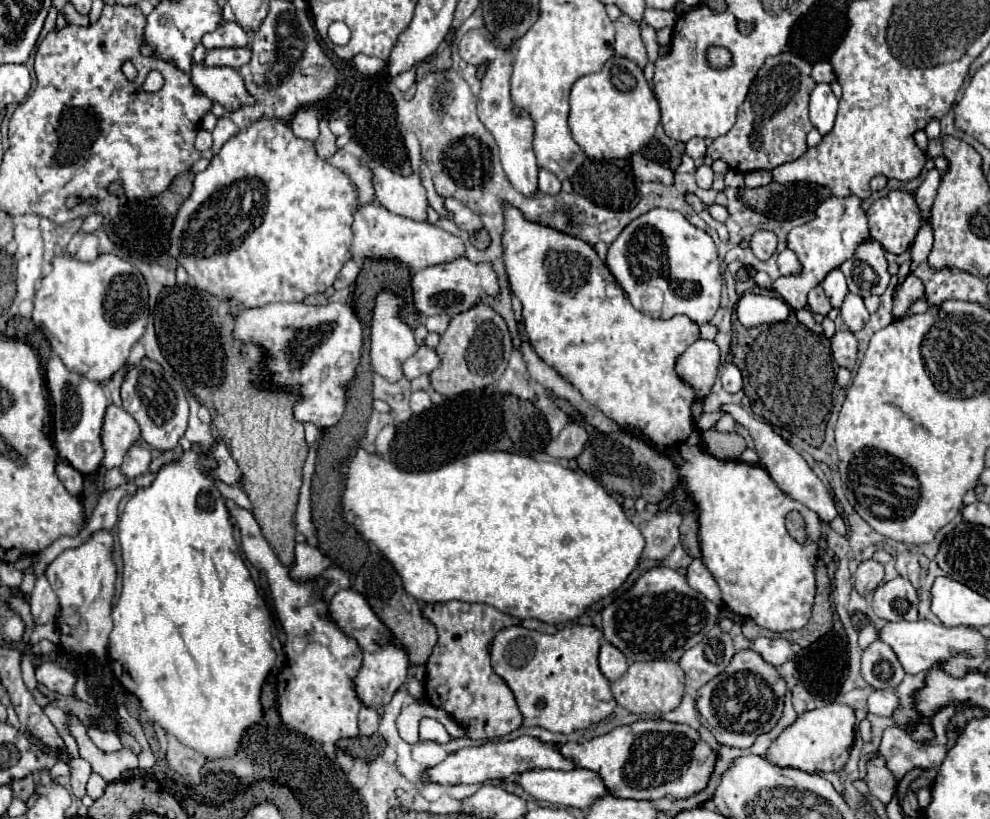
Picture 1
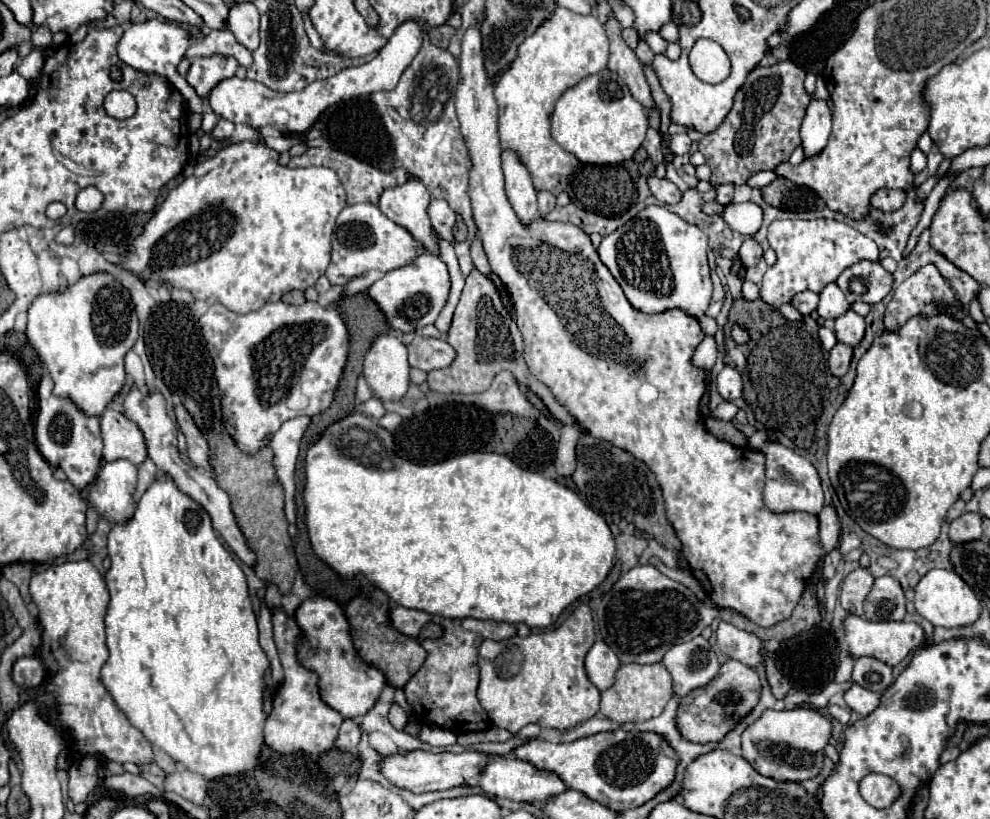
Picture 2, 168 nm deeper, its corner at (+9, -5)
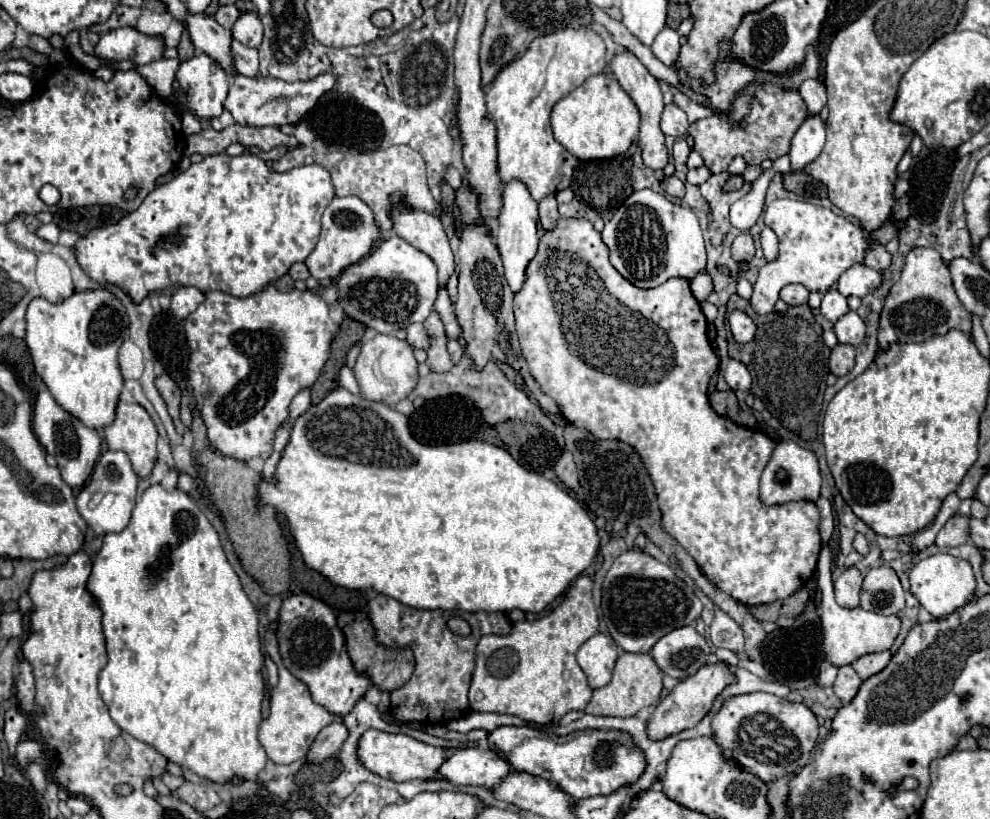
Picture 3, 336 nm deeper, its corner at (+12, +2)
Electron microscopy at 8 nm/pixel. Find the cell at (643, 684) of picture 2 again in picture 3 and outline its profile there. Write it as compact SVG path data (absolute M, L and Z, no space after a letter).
M624 652L614 666L614 674L610 684L592 692L592 700L586 706L586 714L594 716L634 716L642 708L650 708L660 700L662 692L662 672L656 662L648 654L632 654Z

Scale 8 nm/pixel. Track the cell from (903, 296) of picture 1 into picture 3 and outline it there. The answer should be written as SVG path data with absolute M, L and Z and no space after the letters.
M914 248L906 256L906 266L900 280L890 288L878 330L878 354L888 350L894 342L924 342L932 336L944 336L956 328L972 338L972 314L964 312L956 292L952 292L952 280L948 280L948 268L944 268L942 256L934 248Z

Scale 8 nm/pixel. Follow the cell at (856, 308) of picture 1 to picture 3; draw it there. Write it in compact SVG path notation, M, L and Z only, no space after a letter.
M848 312L834 324L834 332L838 336L840 344L850 344L850 346L860 346L864 336L866 336L866 324L856 312Z

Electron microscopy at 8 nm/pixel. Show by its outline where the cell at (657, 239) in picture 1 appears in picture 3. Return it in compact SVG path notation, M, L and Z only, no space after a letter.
M650 188L636 190L622 202L622 206L606 222L602 230L602 240L610 250L612 266L626 280L630 280L640 288L656 288L672 276L684 276L686 280L692 280L698 272L706 270L706 248L704 248L704 238L702 238L702 230L696 214L690 208L670 202L664 194L658 194Z

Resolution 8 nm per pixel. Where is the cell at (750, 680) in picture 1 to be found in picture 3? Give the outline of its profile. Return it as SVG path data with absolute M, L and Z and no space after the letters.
M724 662L706 664L694 676L688 676L688 678L680 680L676 684L676 688L664 700L660 700L660 704L648 716L648 720L646 720L646 734L648 734L648 738L650 740L662 740L662 738L678 734L678 732L682 732L686 728L696 726L706 716L706 712L710 710L714 698L730 682L734 682L734 674L730 672L728 664L724 664Z

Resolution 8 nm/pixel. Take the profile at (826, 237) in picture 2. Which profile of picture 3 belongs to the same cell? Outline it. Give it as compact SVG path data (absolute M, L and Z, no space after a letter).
M788 198L774 200L766 208L764 218L766 218L766 226L770 226L780 240L780 254L774 262L768 262L760 270L758 280L754 284L750 304L758 314L772 312L780 288L790 282L804 284L810 292L820 292L820 294L828 292L832 286L836 286L838 278L850 266L862 262L868 246L868 236L872 236L872 240L880 240L880 244L886 244L898 234L894 224L886 224L884 228L872 234L866 234L860 226L852 224L840 214L834 214L830 208L800 202L800 200L788 200Z

